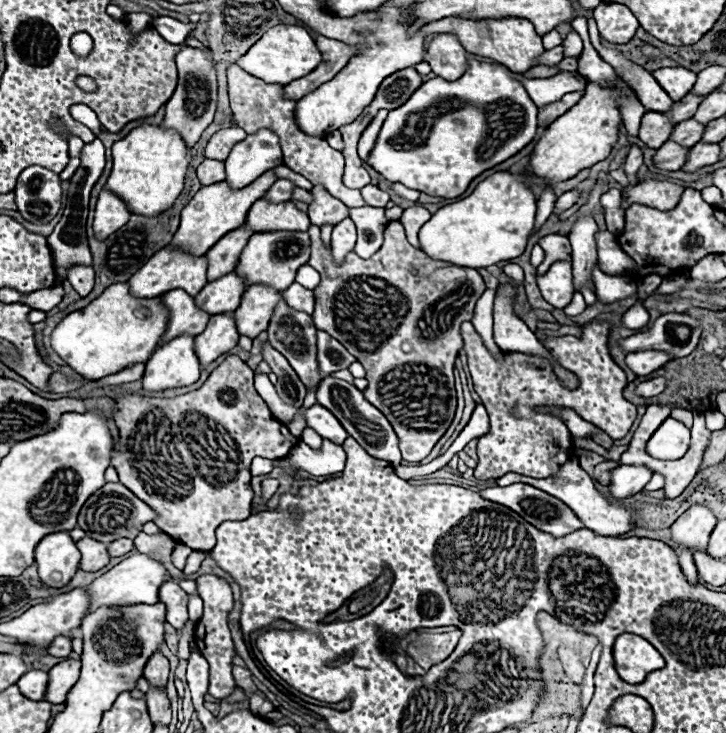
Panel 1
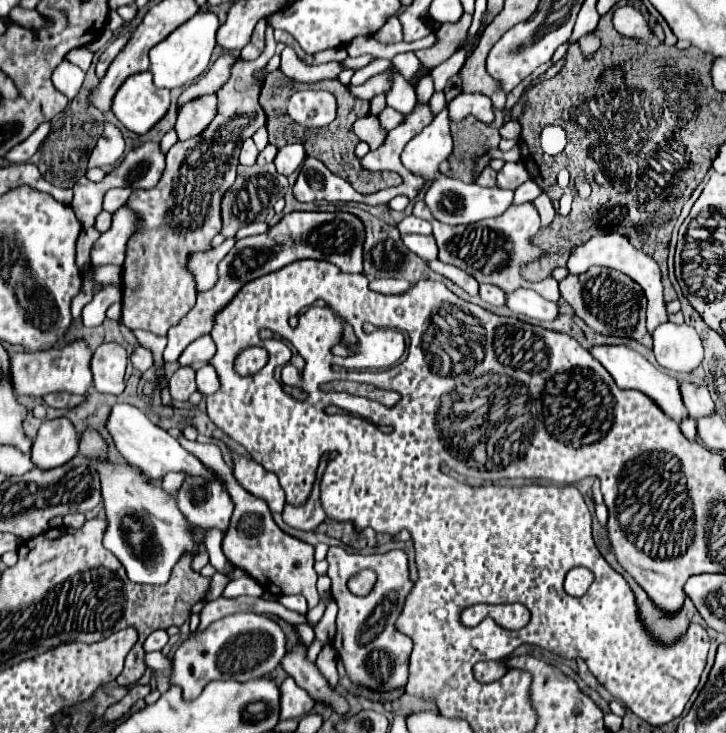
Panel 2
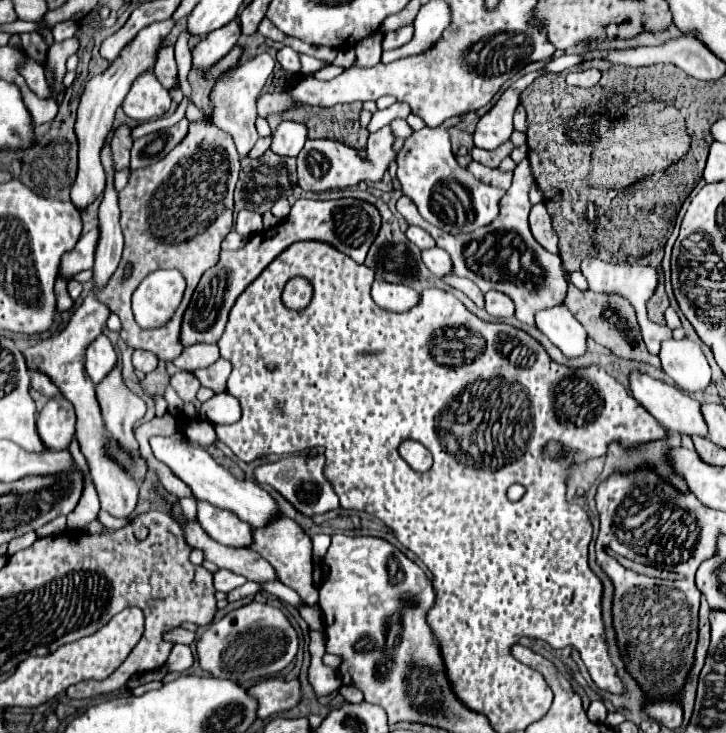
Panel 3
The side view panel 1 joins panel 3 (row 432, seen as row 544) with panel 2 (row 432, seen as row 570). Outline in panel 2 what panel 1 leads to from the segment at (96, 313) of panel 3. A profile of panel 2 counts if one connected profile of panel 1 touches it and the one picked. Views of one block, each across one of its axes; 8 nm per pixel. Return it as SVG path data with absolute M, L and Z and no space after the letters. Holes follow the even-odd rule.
M88 430L84 432L82 436L82 442L80 442L80 452L88 458L106 458L106 442L98 436L98 432L94 430Z

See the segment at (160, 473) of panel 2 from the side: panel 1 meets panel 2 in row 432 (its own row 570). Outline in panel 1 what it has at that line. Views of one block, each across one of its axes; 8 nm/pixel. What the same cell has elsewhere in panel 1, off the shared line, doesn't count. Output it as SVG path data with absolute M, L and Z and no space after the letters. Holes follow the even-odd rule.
M134 554L126 560L122 560L120 564L116 564L110 572L106 572L104 576L96 578L90 586L88 586L88 592L90 592L90 610L96 610L100 606L124 606L124 604L158 604L158 586L162 586L162 582L166 582L170 576L168 576L168 570L166 566L148 556L148 554Z

